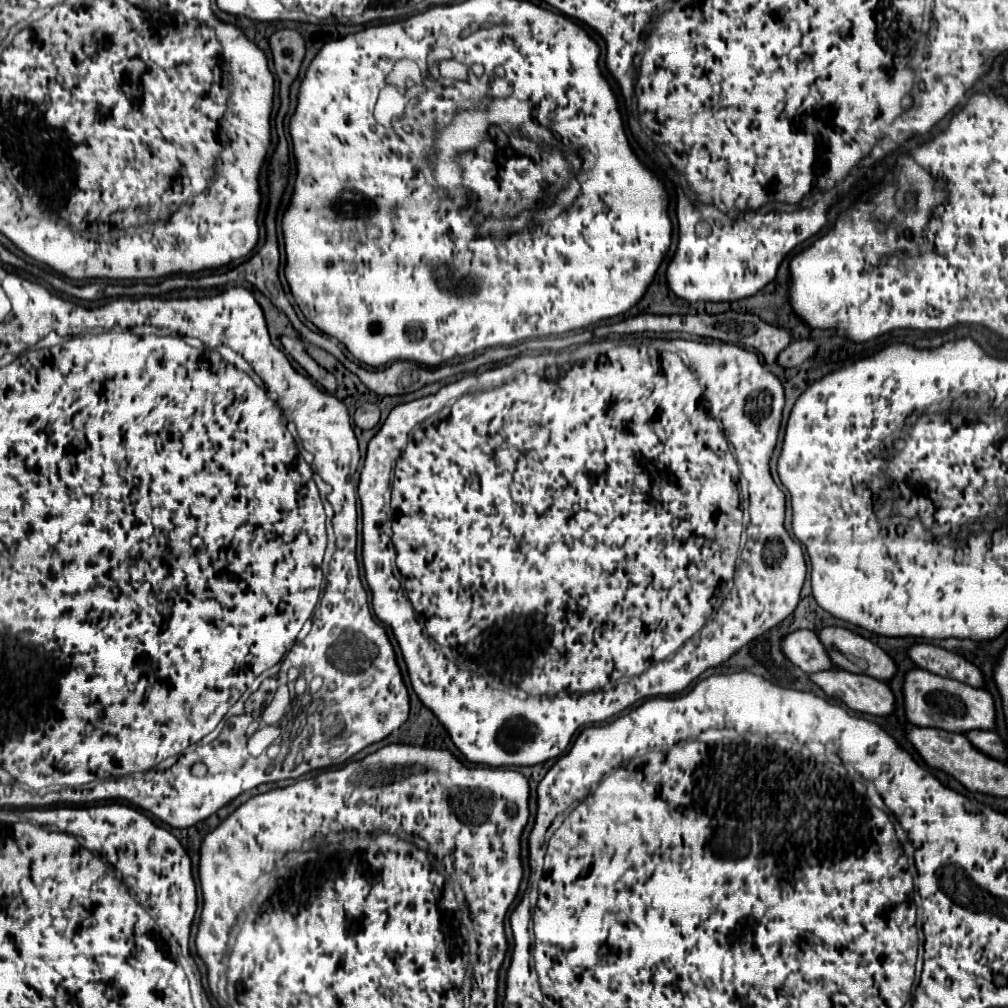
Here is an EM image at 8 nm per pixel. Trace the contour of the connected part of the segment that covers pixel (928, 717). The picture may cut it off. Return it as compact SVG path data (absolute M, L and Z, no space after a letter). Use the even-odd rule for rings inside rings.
M910 668L904 674L902 696L904 696L904 714L908 722L916 726L932 726L948 732L968 732L972 728L980 728L980 730L994 728L994 700L982 688L974 688L964 682L956 682L952 678L932 674L924 668Z

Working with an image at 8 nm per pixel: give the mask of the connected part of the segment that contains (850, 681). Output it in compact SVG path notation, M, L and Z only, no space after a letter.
M828 668L808 676L826 696L844 702L854 712L886 716L894 710L894 696L888 684L872 676L852 674L844 668Z

